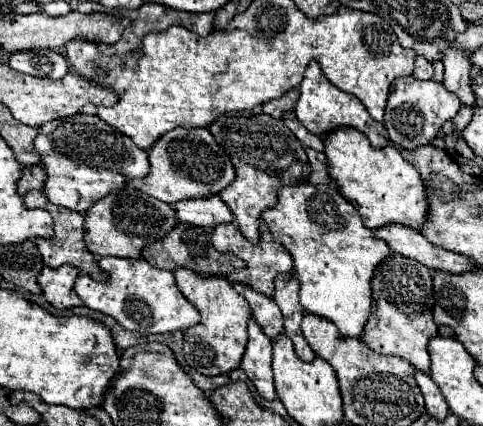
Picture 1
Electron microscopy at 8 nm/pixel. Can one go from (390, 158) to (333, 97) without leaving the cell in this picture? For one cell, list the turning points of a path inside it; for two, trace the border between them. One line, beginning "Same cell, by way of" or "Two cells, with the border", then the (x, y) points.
Two cells, with the border (322, 135), (332, 132), (338, 127), (348, 126), (364, 133), (374, 147), (382, 148), (390, 143)

